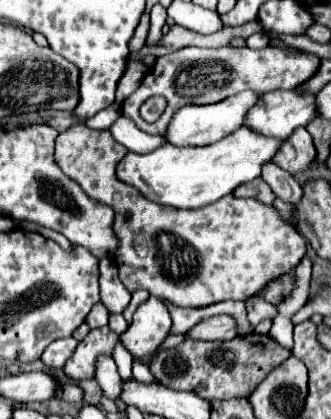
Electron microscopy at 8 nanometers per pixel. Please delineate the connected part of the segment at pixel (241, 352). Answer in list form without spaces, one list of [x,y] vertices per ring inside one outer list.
[[[240,335],[232,341],[196,341],[186,339],[174,349],[160,351],[148,365],[154,379],[168,389],[192,391],[204,399],[232,399],[250,397],[252,389],[282,361],[290,357],[290,351],[278,345],[270,335]]]

